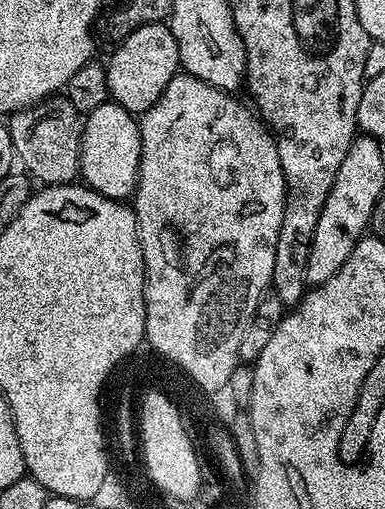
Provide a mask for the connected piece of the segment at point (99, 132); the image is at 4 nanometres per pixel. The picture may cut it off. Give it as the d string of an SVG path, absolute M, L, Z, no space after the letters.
M111 101L87 112L82 133L79 178L99 195L128 201L133 198L140 172L142 137L137 116Z

